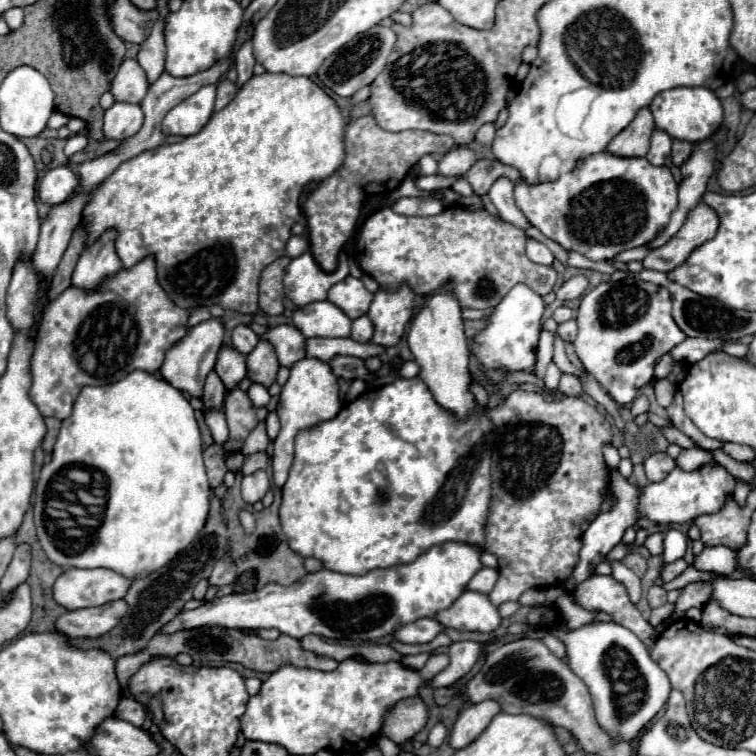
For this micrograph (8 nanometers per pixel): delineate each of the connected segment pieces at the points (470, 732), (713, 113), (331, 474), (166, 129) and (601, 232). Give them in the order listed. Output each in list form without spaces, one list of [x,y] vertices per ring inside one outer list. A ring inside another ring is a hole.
[[[483,701],[461,711],[455,725],[451,727],[449,747],[459,751],[469,743],[473,743],[499,711],[501,711],[499,703],[493,703],[493,701]]]
[[[675,87],[659,93],[651,103],[651,113],[655,117],[655,127],[667,131],[673,139],[685,139],[689,143],[699,143],[711,137],[723,123],[721,101],[711,89],[705,87]]]
[[[397,377],[393,383],[379,385],[371,391],[365,391],[355,401],[347,403],[333,419],[323,421],[315,427],[303,429],[295,437],[295,461],[289,471],[289,479],[283,485],[283,499],[279,507],[279,521],[283,527],[283,533],[289,541],[289,547],[299,553],[301,557],[315,557],[323,563],[325,569],[337,571],[337,573],[351,573],[351,575],[363,575],[375,567],[393,567],[415,561],[423,551],[431,549],[433,545],[441,545],[447,541],[459,541],[469,543],[479,549],[485,547],[485,525],[491,505],[491,455],[493,455],[493,443],[495,443],[495,431],[491,419],[485,415],[481,407],[477,407],[469,417],[457,419],[453,413],[443,409],[435,399],[429,387],[423,383],[421,377],[403,379]]]
[[[205,85],[179,105],[175,105],[163,119],[163,135],[195,135],[213,115],[215,85]]]
[[[607,151],[581,159],[577,167],[563,173],[557,181],[529,185],[523,181],[515,183],[515,203],[523,215],[549,239],[557,241],[567,251],[577,251],[587,259],[611,261],[615,255],[627,249],[635,249],[651,243],[659,231],[669,223],[671,213],[677,209],[677,183],[671,171],[661,165],[651,165],[645,157],[617,157]]]

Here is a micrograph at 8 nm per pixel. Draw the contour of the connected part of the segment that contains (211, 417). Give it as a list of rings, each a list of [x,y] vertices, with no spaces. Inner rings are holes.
[[[203,409],[203,417],[205,417],[205,423],[207,423],[215,443],[225,443],[225,439],[229,437],[229,431],[227,431],[223,411],[219,411],[219,409]]]

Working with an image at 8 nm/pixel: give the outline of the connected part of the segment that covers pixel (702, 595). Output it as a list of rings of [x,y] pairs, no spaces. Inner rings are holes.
[[[691,583],[683,587],[677,603],[675,603],[675,615],[673,619],[679,619],[685,615],[691,607],[703,607],[711,599],[711,585],[709,583]]]

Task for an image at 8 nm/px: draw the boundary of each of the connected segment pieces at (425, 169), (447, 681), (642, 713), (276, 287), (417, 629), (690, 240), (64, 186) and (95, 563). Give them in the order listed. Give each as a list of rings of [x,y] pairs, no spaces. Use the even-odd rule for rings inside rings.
[[[425,155],[419,159],[417,167],[421,169],[423,175],[437,175],[437,161],[431,155]]]
[[[463,641],[463,643],[453,643],[449,647],[449,657],[451,663],[445,671],[437,673],[431,681],[427,681],[427,685],[435,687],[449,687],[453,685],[459,677],[467,675],[471,671],[471,667],[477,663],[479,659],[479,643],[475,641]]]
[[[563,619],[555,629],[551,629],[551,633],[567,645],[571,671],[589,687],[599,727],[613,741],[633,741],[641,729],[661,711],[671,691],[665,671],[653,663],[643,641],[637,639],[637,635],[633,635],[627,627],[621,627],[613,621],[589,623],[569,631],[567,621]]]
[[[281,257],[267,265],[259,279],[259,309],[265,315],[281,315],[283,313],[283,275],[289,265],[289,257]]]
[[[417,619],[413,623],[407,623],[405,627],[399,627],[395,631],[395,639],[401,643],[429,643],[433,641],[445,627],[437,619]]]
[[[699,203],[687,217],[685,225],[663,245],[651,249],[651,253],[643,259],[645,269],[655,271],[671,271],[673,267],[685,263],[691,251],[705,241],[709,241],[719,227],[719,215],[707,203]]]
[[[69,165],[55,167],[47,171],[45,177],[39,181],[39,197],[47,205],[61,203],[61,199],[67,199],[73,193],[77,183],[79,183],[79,177]]]
[[[133,371],[129,373],[125,379],[117,381],[117,383],[111,383],[111,385],[103,385],[103,387],[83,387],[79,397],[75,399],[73,403],[73,413],[71,417],[67,417],[61,425],[61,431],[59,431],[59,437],[57,437],[57,447],[53,447],[53,459],[51,463],[43,465],[41,469],[41,477],[35,485],[35,527],[37,527],[37,537],[39,537],[39,543],[41,547],[45,549],[47,557],[63,567],[63,569],[71,569],[71,567],[107,567],[111,571],[117,571],[119,575],[125,575],[129,579],[135,579],[135,577],[141,577],[145,575],[145,571],[155,571],[157,567],[163,567],[165,563],[169,563],[169,559],[173,559],[173,555],[177,555],[177,551],[183,551],[185,547],[189,547],[193,543],[193,539],[199,535],[199,531],[203,529],[205,525],[205,519],[207,519],[207,511],[209,511],[209,495],[211,495],[211,487],[207,483],[207,475],[205,475],[205,465],[203,465],[203,441],[201,441],[201,433],[199,433],[199,427],[197,427],[197,421],[195,421],[195,411],[193,407],[189,405],[189,401],[181,395],[179,389],[171,387],[165,379],[157,379],[155,375],[147,373],[147,371]],[[67,465],[87,465],[87,467],[93,467],[93,469],[99,469],[107,481],[109,481],[109,495],[105,495],[105,505],[91,505],[91,507],[79,507],[71,501],[63,501],[61,497],[59,499],[51,499],[49,497],[49,481],[51,477],[61,471],[63,467]]]

